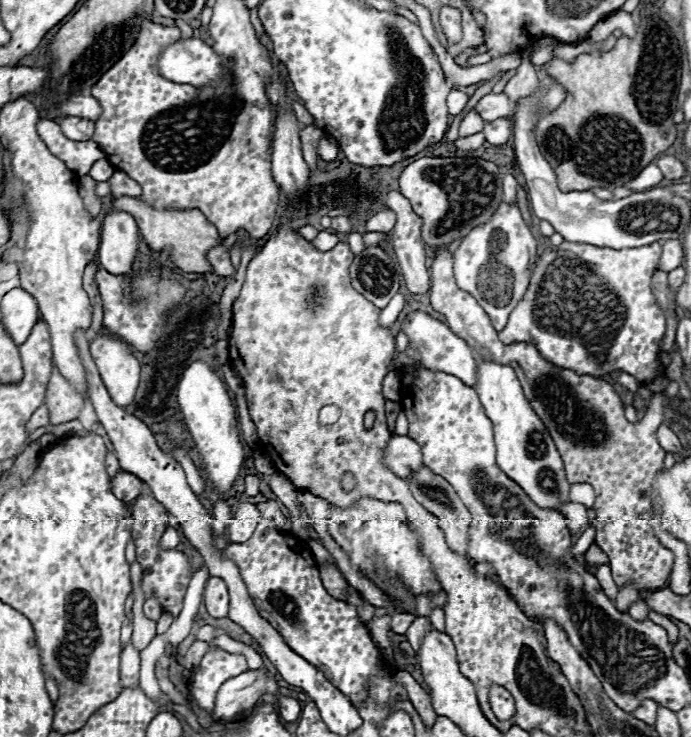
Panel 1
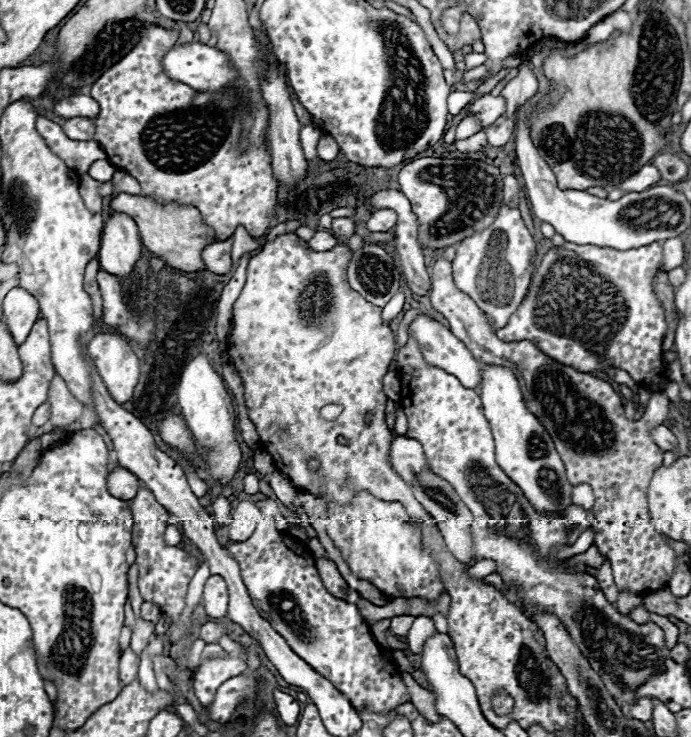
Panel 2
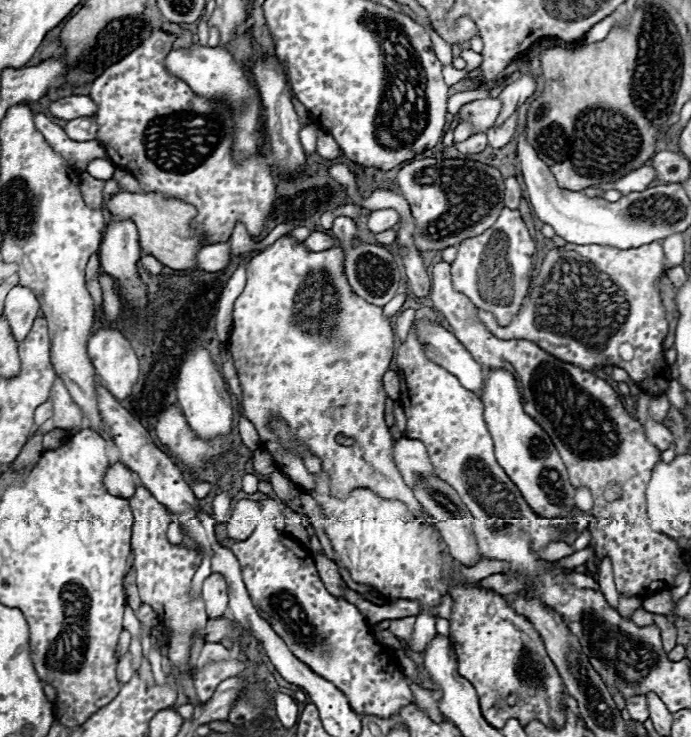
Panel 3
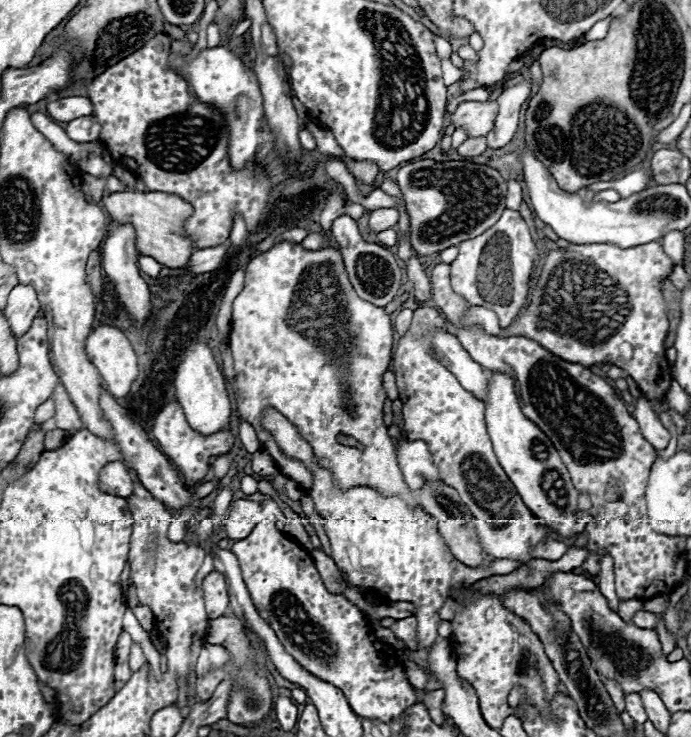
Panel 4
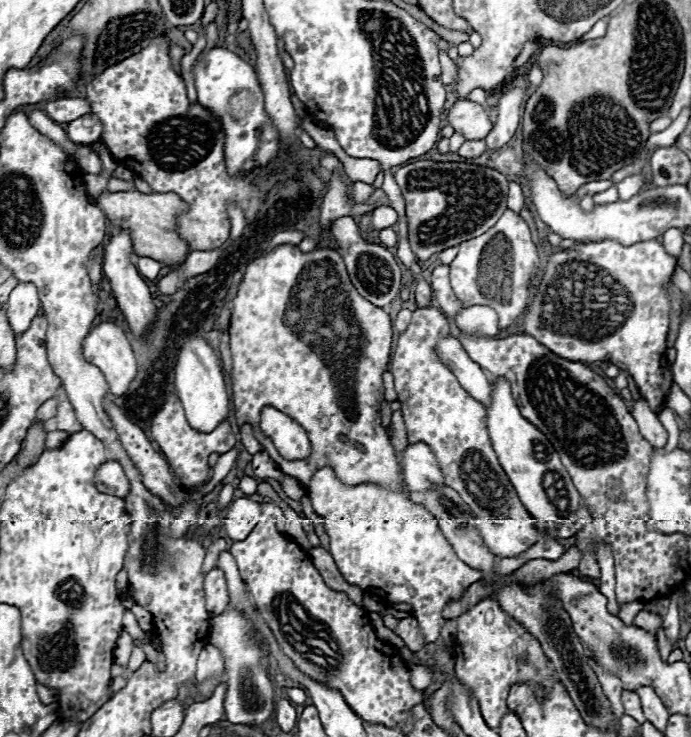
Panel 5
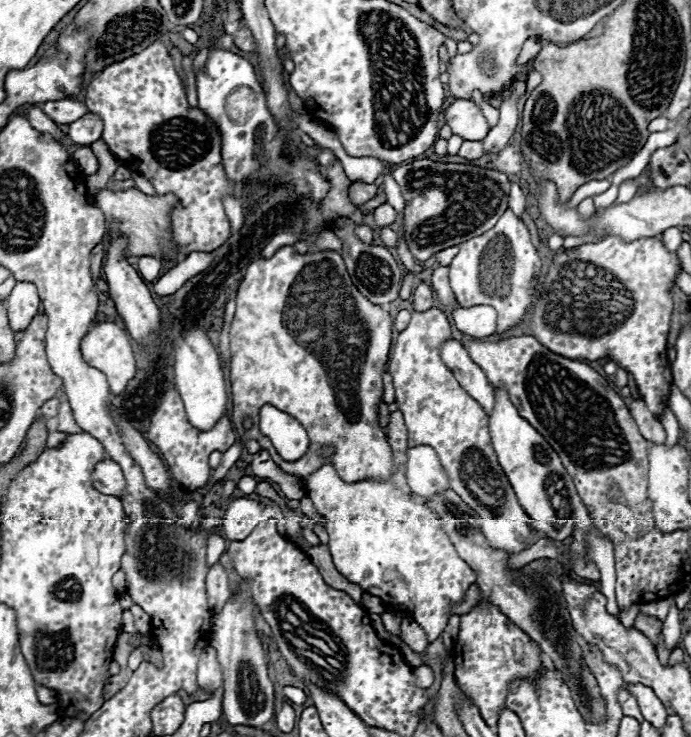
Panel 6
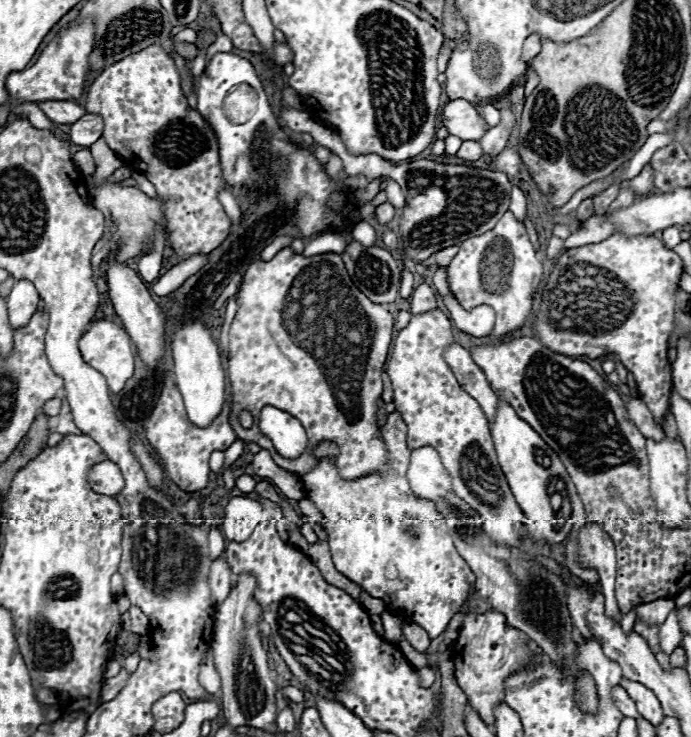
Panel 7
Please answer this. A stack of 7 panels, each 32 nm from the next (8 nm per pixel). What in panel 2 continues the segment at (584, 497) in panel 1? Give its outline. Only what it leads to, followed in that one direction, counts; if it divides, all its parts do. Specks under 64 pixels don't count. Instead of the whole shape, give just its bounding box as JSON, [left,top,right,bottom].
[572,484,594,510]

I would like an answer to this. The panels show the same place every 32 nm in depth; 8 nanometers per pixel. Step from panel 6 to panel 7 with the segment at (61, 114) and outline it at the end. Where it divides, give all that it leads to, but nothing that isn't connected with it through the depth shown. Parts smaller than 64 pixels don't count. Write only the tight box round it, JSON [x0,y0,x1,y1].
[38,100,86,124]

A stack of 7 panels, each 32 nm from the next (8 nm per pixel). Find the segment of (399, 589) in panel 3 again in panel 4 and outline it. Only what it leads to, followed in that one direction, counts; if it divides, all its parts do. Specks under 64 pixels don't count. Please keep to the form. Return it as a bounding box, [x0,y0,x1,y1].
[308,470,516,649]

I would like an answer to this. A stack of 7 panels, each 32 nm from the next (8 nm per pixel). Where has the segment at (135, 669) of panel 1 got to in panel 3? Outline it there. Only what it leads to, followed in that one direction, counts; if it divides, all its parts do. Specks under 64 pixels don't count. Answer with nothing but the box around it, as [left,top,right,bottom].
[118,654,136,684]

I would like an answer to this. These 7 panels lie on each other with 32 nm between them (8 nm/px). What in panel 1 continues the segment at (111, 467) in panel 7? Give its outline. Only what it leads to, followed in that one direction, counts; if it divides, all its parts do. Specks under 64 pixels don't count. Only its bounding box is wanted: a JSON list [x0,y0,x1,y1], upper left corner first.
[112,472,146,502]

